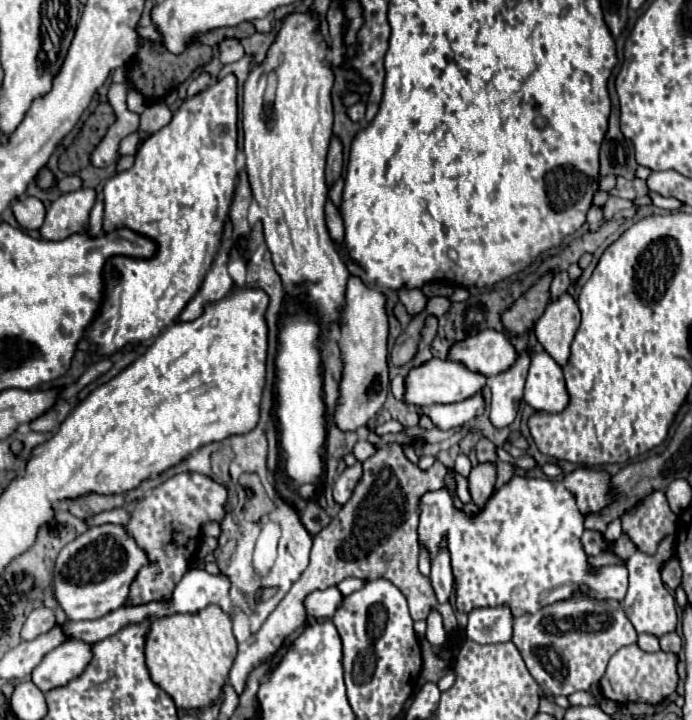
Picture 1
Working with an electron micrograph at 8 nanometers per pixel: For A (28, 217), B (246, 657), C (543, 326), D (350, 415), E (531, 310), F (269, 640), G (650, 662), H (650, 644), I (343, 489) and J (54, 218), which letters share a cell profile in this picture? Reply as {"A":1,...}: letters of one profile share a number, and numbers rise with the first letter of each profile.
{"A":1,"B":2,"C":3,"D":4,"E":5,"F":2,"G":6,"H":7,"I":8,"J":9}

